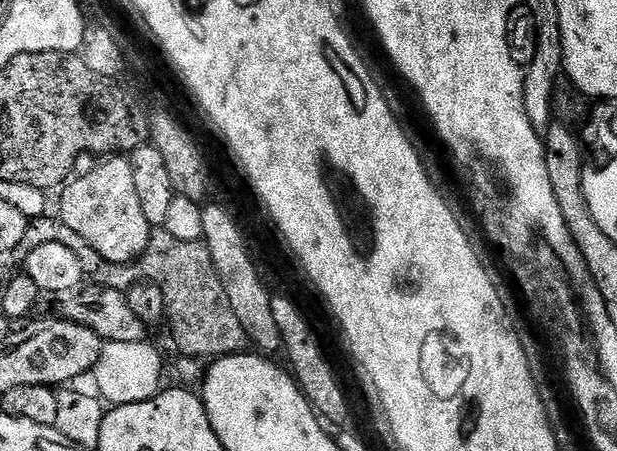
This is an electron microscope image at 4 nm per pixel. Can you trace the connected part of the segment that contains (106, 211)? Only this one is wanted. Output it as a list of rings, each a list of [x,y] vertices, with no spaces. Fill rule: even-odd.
[[[116,154],[102,162],[104,164],[89,169],[84,176],[76,175],[70,182],[63,184],[61,188],[63,197],[59,200],[58,215],[65,222],[65,226],[69,226],[69,230],[73,230],[73,234],[85,238],[85,242],[89,242],[89,246],[93,246],[93,250],[97,250],[97,254],[101,254],[101,258],[118,264],[130,264],[137,260],[147,248],[153,226],[147,221],[145,214],[141,214],[141,201],[137,199],[137,186],[133,186],[130,159]]]

